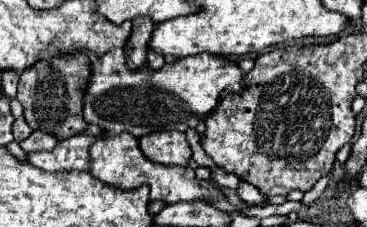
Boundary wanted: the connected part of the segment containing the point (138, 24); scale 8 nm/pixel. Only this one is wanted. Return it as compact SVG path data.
M136 17L132 21L132 33L126 41L126 61L128 67L138 69L140 65L146 65L146 43L150 39L150 33L154 29L154 23L146 17Z

